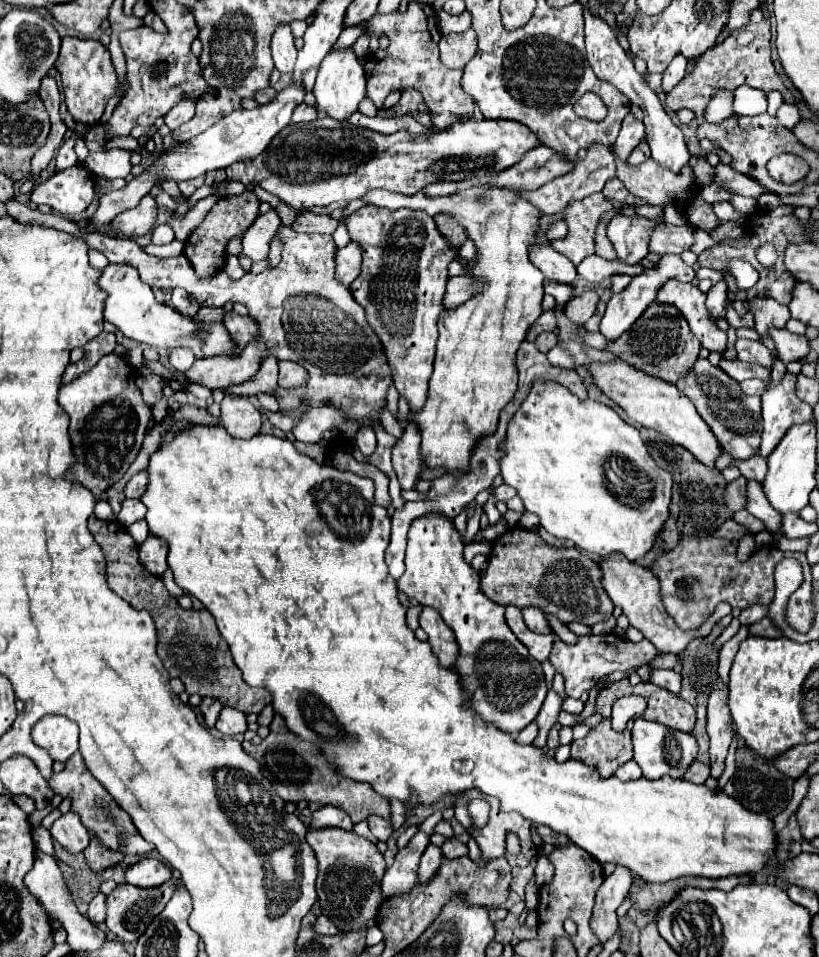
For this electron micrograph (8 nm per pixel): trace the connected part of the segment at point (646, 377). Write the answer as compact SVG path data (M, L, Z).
M618 360L612 364L598 364L594 362L590 366L590 374L594 384L608 396L612 398L626 414L630 420L638 422L640 426L658 430L660 434L668 436L672 442L684 446L690 450L702 464L714 468L722 446L708 428L708 424L698 416L694 404L686 394L676 390L674 384L662 382L662 378L654 378L650 374L642 374L640 370L634 370L632 366L626 366L626 362Z

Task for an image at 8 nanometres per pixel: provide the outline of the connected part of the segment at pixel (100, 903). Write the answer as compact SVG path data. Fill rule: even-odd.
M98 892L98 894L92 898L92 902L90 902L90 906L88 906L88 912L86 912L86 918L88 918L92 924L104 922L104 918L106 918L106 896L104 896L102 892Z

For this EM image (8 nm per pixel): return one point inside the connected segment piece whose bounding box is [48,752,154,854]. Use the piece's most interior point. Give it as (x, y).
(98, 811)

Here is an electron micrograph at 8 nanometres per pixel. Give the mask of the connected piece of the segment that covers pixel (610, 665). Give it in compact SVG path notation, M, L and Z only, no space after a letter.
M602 634L602 636L578 636L576 644L566 644L560 638L554 638L554 646L550 652L550 662L564 676L566 682L566 694L570 698L580 698L582 692L590 690L600 678L612 674L612 672L630 672L636 664L648 664L650 658L654 658L658 650L648 640L642 640L638 644L630 640L622 640L616 634Z

